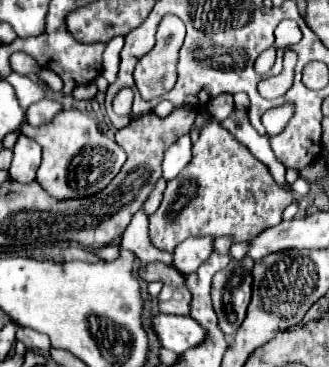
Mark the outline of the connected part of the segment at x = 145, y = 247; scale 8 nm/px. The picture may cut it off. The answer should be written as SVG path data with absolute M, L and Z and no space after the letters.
M139 209L133 215L133 221L125 229L123 241L121 241L121 249L133 251L141 259L141 263L161 261L161 263L171 265L171 253L163 253L163 251L159 251L159 249L155 249L151 245L149 233L147 233L147 213L143 209Z

